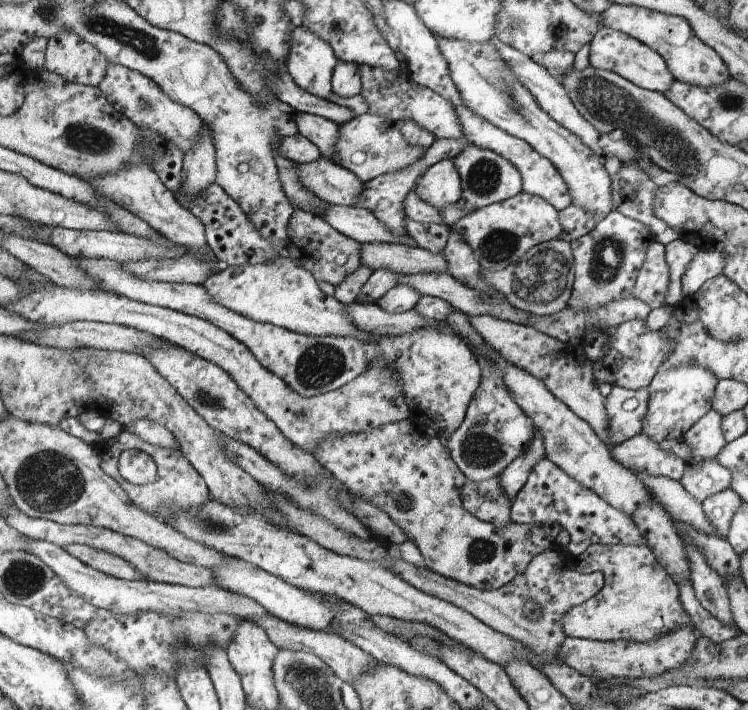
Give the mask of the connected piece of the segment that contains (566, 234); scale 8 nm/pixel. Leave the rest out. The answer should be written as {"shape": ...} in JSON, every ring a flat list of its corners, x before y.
{"shape":[[574,204,559,212,559,222,563,229,559,239,568,243,588,235,597,226,597,219,591,211]]}

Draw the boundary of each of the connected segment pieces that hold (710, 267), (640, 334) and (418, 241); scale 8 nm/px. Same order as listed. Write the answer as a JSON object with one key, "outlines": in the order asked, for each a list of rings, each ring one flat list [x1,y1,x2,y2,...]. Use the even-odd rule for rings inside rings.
{"outlines":[[[700,250,682,276,683,295,694,296,706,280,721,275,724,266,725,259,719,251]],[[634,320,623,323,609,338,609,347,600,359,594,362,594,376,598,383,608,383,612,387,639,390,650,385,654,376,669,358,671,340,662,330,648,330,646,321]],[[407,218,405,222,407,234,415,241,415,245,420,249,425,249,431,253,442,253,445,250,450,228,442,223,418,223]]]}

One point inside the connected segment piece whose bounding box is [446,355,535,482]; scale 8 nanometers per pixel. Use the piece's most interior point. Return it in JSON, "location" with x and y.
{"location":[495,432]}

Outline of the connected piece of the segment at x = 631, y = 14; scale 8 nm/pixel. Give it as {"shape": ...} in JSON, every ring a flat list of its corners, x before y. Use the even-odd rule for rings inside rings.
{"shape":[[613,3,603,14,603,24,611,30,630,35,658,52,675,80,700,87,712,87,732,79,722,58,692,31,686,18,668,15,635,5]]}

